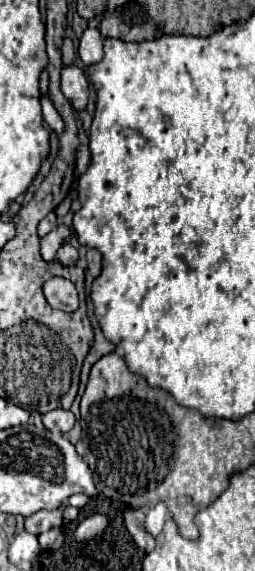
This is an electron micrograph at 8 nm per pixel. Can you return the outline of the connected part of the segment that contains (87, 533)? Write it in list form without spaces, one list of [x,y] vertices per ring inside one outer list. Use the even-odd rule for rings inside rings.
[[[94,514],[94,516],[86,518],[84,522],[80,522],[80,528],[76,528],[74,538],[76,538],[76,540],[90,540],[90,538],[94,538],[96,534],[102,534],[102,530],[106,528],[106,524],[108,524],[108,518],[106,518],[106,516]]]

